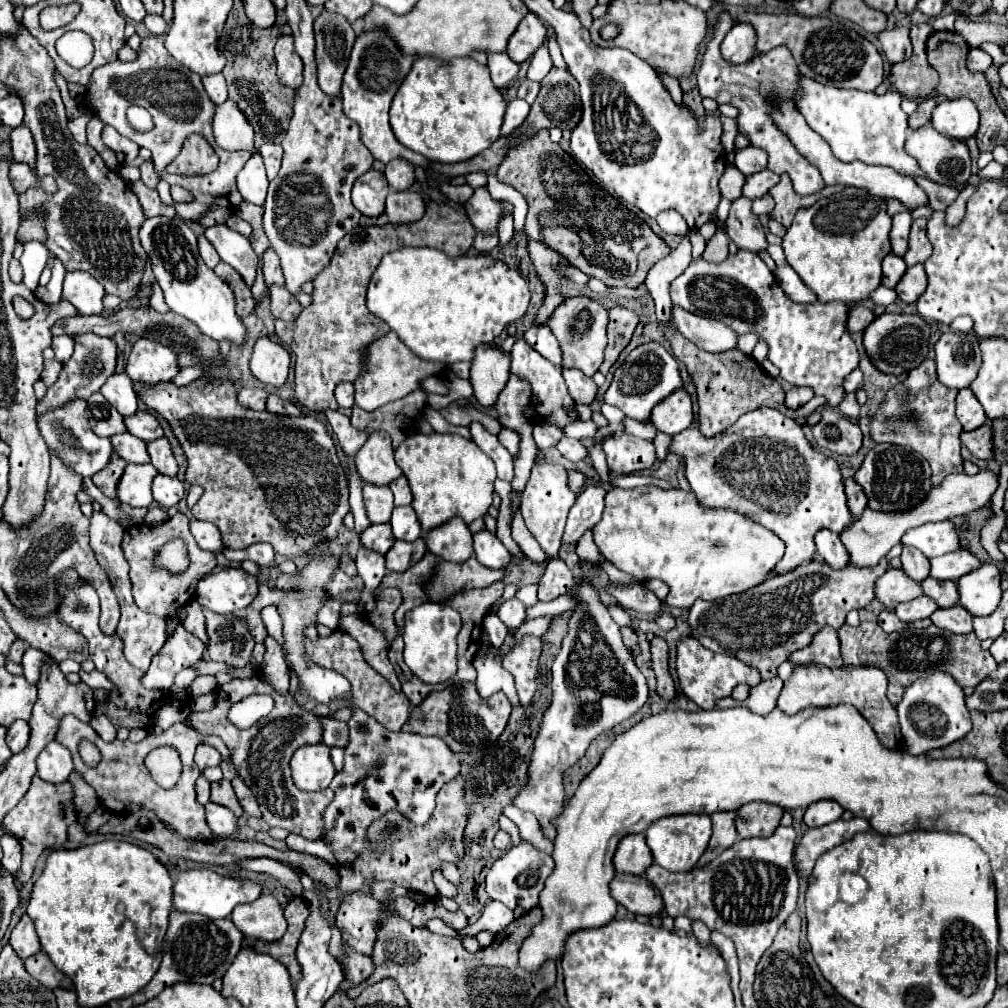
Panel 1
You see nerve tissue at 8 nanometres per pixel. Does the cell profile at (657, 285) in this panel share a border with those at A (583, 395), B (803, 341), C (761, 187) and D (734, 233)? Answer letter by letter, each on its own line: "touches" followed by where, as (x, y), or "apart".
A: apart
B: touches (674, 279)
C: apart
D: apart

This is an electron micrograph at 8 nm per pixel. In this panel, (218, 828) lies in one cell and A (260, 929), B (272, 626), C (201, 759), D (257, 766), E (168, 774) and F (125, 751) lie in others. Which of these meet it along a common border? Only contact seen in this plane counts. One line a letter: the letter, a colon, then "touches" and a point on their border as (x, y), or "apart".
A: apart
B: apart
C: apart
D: apart
E: apart
F: touches (207, 823)

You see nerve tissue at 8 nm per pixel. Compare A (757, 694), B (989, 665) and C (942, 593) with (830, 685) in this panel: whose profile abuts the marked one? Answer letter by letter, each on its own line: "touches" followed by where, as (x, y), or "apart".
A: touches (779, 694)
B: touches (879, 669)
C: apart

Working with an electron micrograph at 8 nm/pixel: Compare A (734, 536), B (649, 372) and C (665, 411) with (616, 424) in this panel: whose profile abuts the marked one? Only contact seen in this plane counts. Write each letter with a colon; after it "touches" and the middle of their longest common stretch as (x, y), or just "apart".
A: apart
B: touches (616, 407)
C: apart

